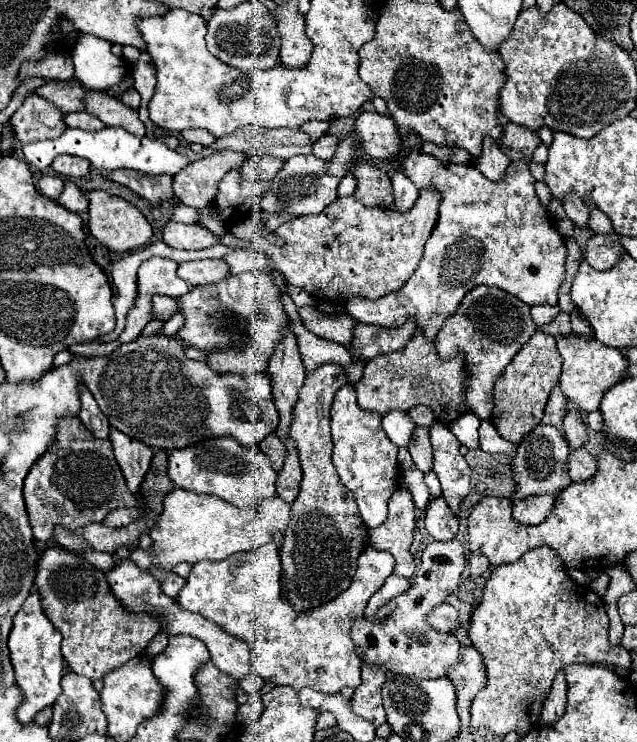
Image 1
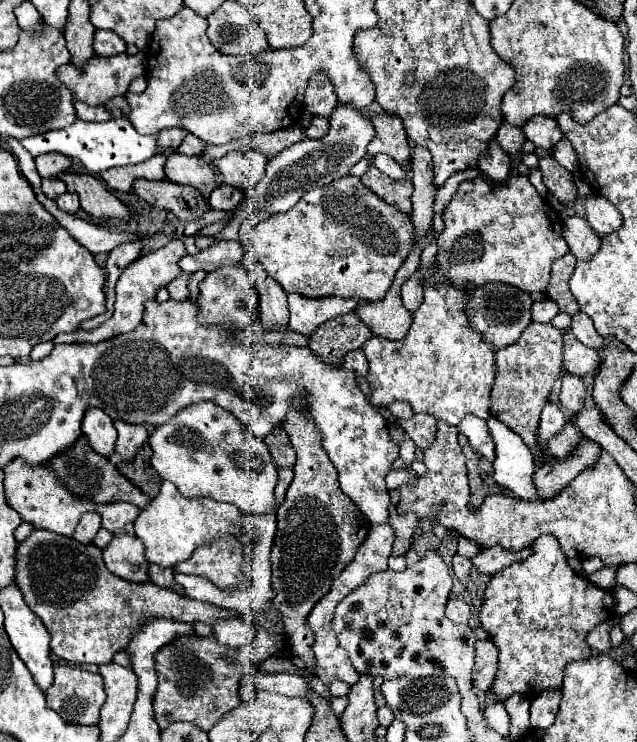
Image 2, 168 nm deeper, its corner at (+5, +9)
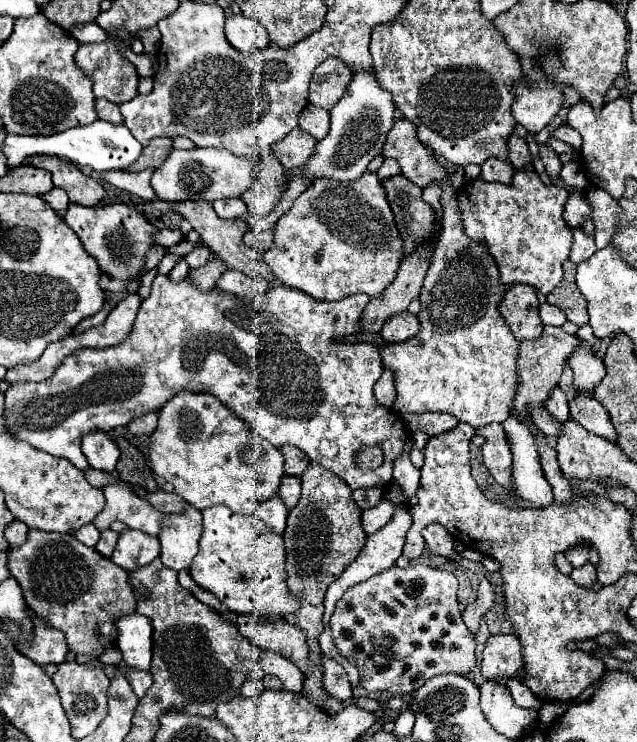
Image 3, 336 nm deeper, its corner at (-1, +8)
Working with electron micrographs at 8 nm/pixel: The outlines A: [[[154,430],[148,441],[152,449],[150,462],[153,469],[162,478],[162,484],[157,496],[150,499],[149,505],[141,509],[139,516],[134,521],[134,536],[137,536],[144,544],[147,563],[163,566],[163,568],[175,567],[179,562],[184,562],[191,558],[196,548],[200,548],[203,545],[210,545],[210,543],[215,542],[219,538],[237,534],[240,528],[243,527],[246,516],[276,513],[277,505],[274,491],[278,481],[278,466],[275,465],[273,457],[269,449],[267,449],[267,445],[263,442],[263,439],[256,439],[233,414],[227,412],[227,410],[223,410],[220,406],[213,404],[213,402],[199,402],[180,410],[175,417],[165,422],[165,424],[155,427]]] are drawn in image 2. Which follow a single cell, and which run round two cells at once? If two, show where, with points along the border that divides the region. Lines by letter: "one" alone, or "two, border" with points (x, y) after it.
A: two, border (162, 481), (170, 481), (183, 496), (212, 497), (218, 501), (236, 505), (247, 515)

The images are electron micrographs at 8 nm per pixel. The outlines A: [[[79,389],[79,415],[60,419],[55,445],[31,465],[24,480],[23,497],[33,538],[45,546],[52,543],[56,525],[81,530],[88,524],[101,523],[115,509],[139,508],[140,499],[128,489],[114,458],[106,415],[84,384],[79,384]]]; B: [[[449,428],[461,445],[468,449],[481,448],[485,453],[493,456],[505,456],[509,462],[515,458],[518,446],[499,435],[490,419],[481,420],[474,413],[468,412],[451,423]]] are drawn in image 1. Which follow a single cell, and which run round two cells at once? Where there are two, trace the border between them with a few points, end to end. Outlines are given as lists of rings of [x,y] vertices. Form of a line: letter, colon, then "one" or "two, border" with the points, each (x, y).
A: two, border (77, 416), (95, 436), (108, 440)
B: two, border (481, 420), (478, 425), (480, 447)

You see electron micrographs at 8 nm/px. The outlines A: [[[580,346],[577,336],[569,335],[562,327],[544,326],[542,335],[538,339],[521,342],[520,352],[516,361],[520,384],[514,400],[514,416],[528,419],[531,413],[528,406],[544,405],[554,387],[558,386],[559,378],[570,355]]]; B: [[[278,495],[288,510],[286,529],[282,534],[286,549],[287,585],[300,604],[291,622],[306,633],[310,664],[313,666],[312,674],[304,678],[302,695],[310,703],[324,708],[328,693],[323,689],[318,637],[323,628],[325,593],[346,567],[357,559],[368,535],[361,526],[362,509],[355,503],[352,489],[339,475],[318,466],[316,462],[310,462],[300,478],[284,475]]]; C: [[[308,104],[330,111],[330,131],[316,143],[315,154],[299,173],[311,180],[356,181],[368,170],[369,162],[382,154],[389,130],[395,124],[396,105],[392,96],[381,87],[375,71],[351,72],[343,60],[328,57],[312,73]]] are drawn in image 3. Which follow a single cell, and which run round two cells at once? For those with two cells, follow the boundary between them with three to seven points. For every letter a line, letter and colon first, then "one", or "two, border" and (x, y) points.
A: one
B: two, border (300, 478), (300, 495), (296, 504), (288, 510)
C: two, border (352, 72), (344, 93), (330, 110)

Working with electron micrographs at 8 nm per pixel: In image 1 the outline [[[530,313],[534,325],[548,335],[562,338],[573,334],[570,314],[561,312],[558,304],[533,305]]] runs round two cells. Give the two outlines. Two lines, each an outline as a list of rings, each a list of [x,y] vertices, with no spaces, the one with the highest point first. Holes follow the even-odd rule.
[[[533,305],[531,306],[531,318],[537,328],[547,326],[547,323],[554,322],[554,318],[561,313],[557,305]]]
[[[565,312],[557,315],[551,324],[547,323],[547,326],[539,327],[538,329],[548,333],[548,335],[553,335],[555,338],[562,338],[573,334],[570,314]]]

